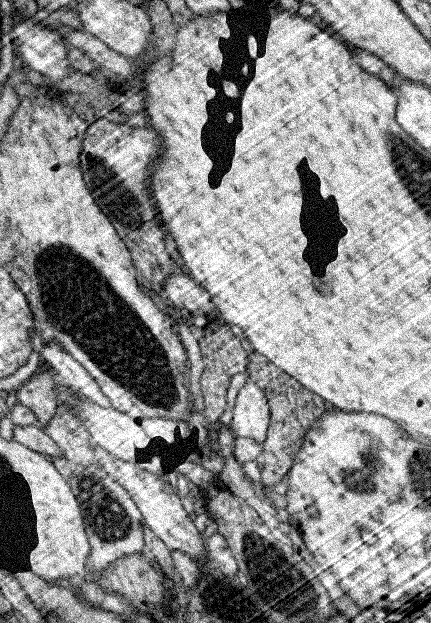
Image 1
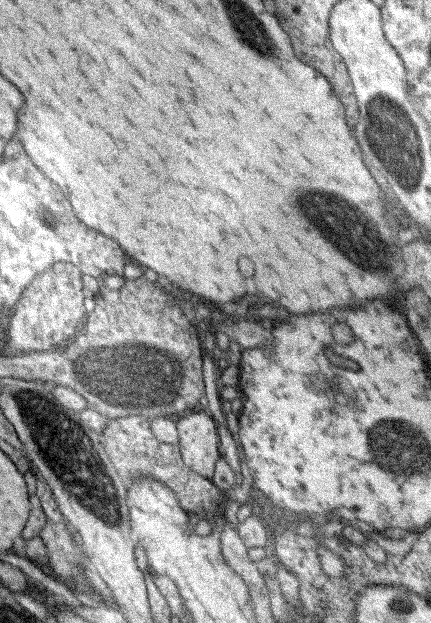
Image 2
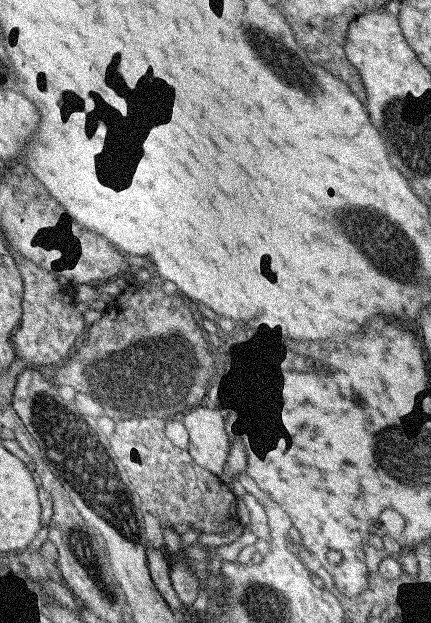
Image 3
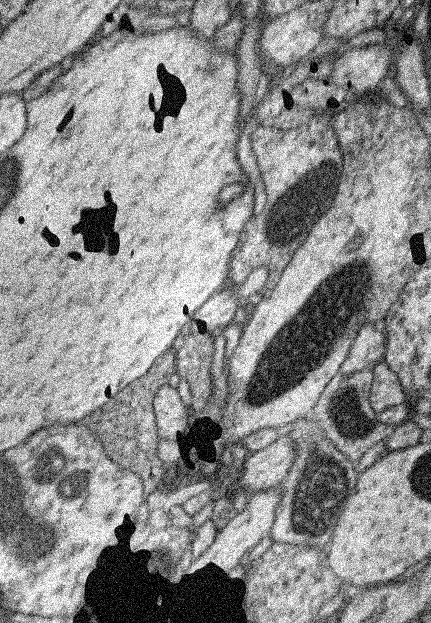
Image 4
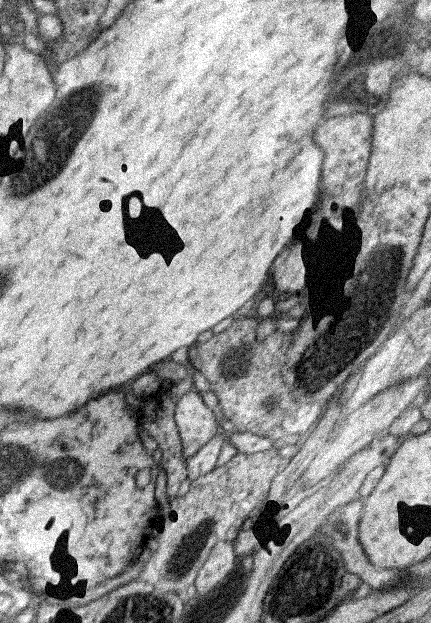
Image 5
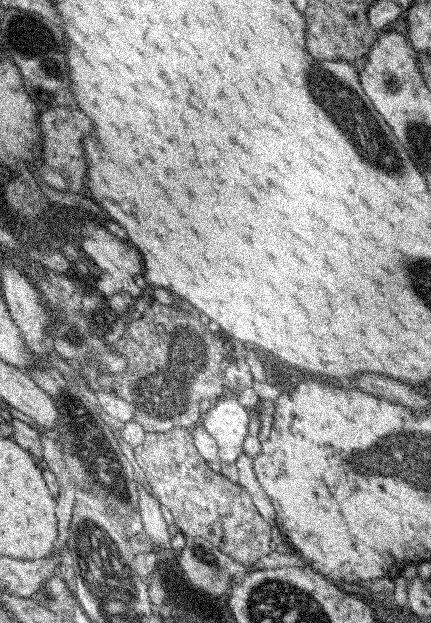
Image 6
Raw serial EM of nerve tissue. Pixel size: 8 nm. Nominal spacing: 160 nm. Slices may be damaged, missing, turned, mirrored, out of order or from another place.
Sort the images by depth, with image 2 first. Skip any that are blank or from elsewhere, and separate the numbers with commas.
2, 3, 6, 5, 1, 4

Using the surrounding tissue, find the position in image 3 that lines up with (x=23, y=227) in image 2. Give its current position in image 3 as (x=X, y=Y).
(x=8, y=239)

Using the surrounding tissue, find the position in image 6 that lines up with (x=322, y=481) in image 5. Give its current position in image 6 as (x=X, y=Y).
(x=106, y=479)

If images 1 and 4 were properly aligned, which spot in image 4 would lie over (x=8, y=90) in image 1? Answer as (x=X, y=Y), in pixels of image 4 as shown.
(x=422, y=90)

